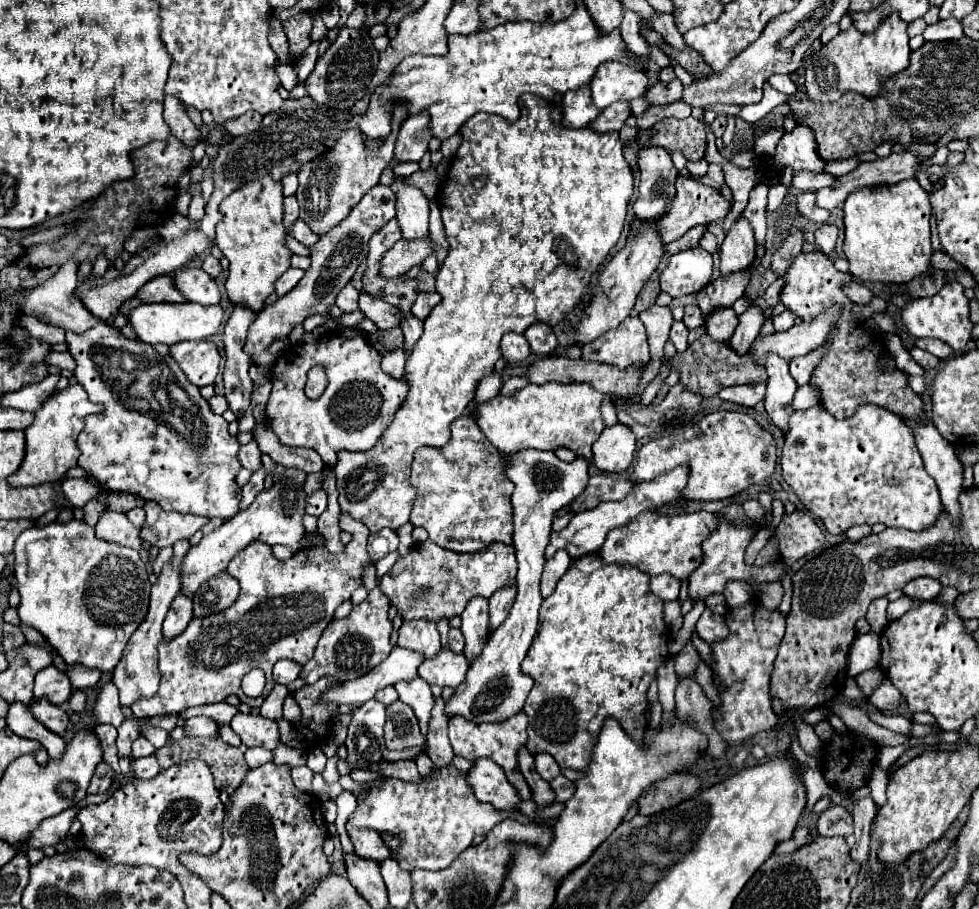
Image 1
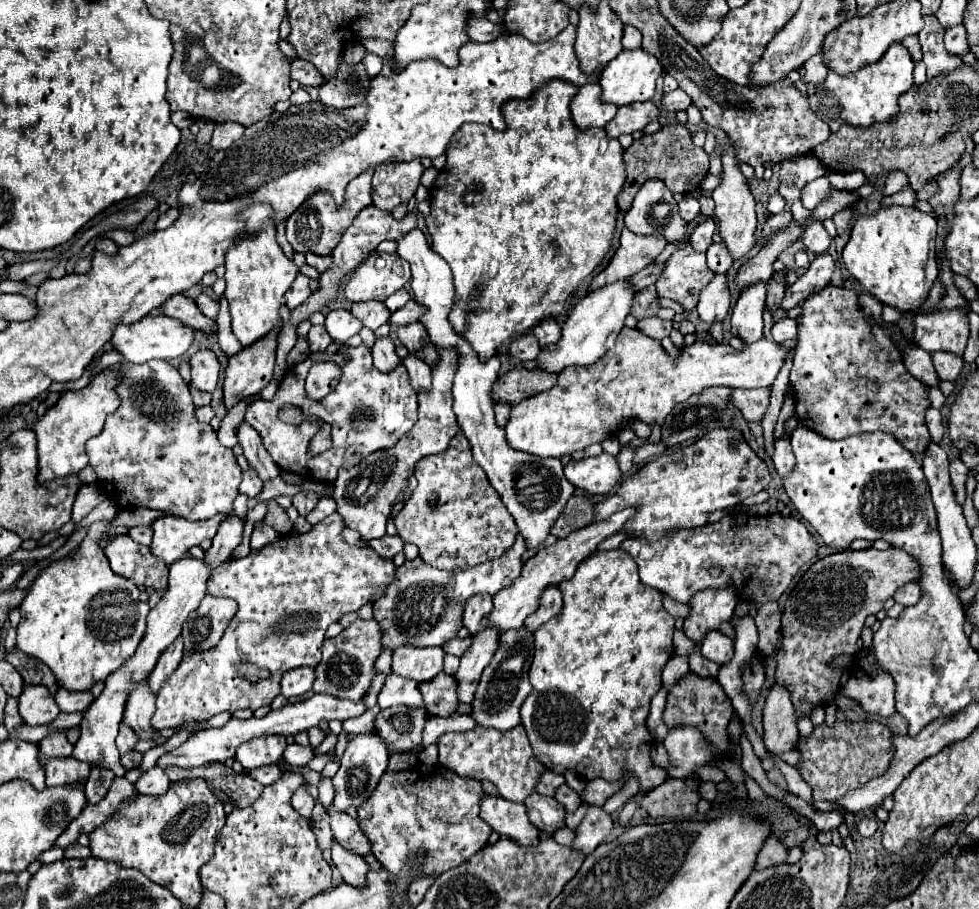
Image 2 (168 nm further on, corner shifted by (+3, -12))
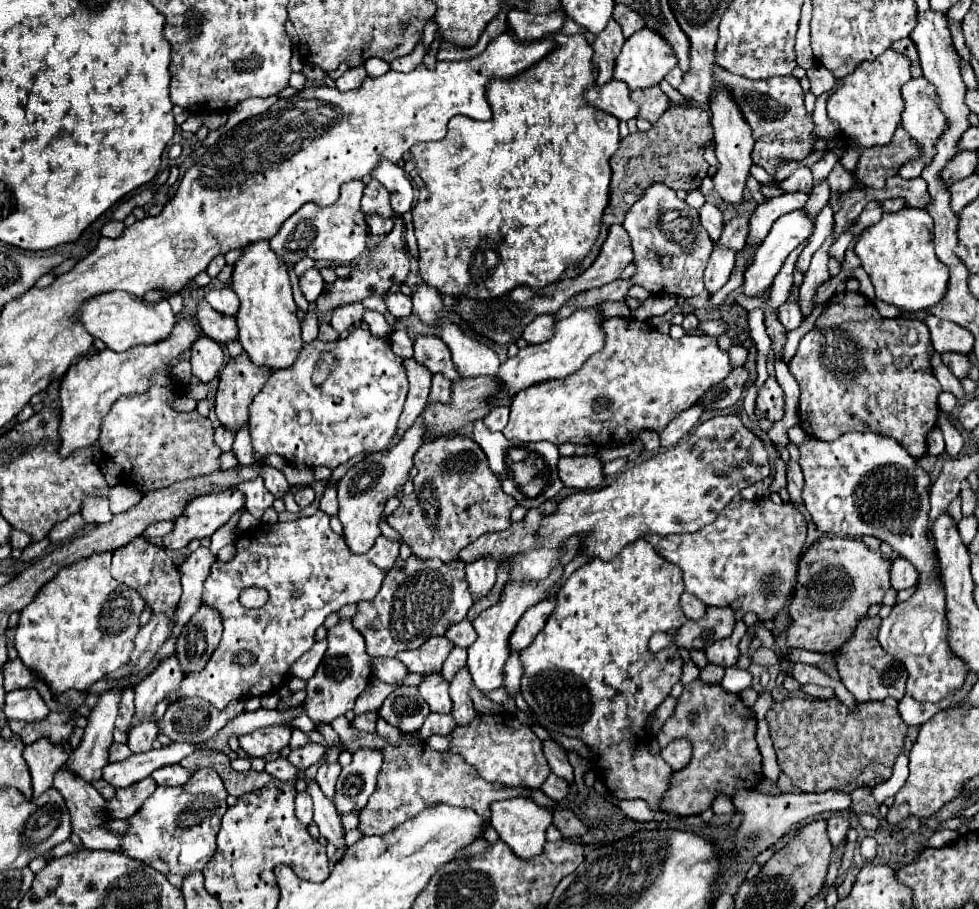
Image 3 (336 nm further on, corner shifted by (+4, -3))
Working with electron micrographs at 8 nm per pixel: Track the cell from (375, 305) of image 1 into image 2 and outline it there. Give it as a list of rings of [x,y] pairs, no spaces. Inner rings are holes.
[[[413,323],[413,325],[407,325],[407,327],[397,327],[395,331],[397,331],[397,337],[401,339],[401,343],[409,349],[409,353],[421,357],[421,359],[427,361],[427,365],[431,365],[431,367],[437,365],[439,353],[437,353],[437,349],[429,343],[423,325]]]

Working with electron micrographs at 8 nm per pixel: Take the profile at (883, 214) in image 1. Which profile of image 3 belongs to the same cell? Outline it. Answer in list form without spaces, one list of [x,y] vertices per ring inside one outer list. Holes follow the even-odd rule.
[[[902,208],[882,214],[882,220],[862,230],[854,254],[868,272],[876,298],[902,308],[904,312],[926,310],[938,304],[946,292],[948,268],[938,260],[932,242],[932,218],[924,208]]]

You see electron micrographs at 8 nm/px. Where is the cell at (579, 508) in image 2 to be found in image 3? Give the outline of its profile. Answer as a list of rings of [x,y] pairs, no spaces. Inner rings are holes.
[[[546,500],[534,510],[528,510],[524,520],[512,524],[506,532],[494,532],[480,536],[474,544],[470,544],[466,550],[460,552],[460,560],[472,562],[482,556],[494,556],[496,562],[502,562],[504,558],[516,556],[522,550],[532,548],[536,542],[536,534],[542,528],[542,520],[556,512],[558,502],[556,500]]]

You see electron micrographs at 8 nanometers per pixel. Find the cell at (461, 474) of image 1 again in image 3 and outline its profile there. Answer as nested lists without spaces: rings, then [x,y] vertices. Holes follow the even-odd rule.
[[[446,436],[424,442],[414,454],[418,468],[414,492],[400,500],[400,506],[386,522],[400,532],[402,542],[412,548],[418,558],[440,558],[444,562],[458,560],[458,552],[488,532],[502,532],[510,526],[510,512],[516,506],[502,492],[498,476],[490,472],[486,456],[468,436]]]

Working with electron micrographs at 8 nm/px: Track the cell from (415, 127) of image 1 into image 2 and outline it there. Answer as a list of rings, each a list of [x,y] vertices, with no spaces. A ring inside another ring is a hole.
[[[419,159],[409,163],[387,163],[375,167],[373,173],[373,205],[385,211],[393,211],[401,203],[409,203],[415,195],[423,173],[423,165]]]

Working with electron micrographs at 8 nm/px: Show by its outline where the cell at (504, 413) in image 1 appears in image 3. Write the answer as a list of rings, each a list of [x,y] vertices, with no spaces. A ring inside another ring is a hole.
[[[610,318],[606,320],[606,332],[608,332],[608,340],[602,348],[602,352],[596,352],[594,356],[590,356],[590,360],[586,360],[582,364],[582,368],[566,378],[560,378],[560,380],[548,380],[548,382],[542,382],[542,384],[534,384],[534,386],[528,386],[524,390],[520,390],[512,404],[510,404],[510,422],[508,426],[502,430],[502,434],[508,438],[508,440],[520,440],[520,442],[552,442],[556,446],[564,444],[564,442],[572,442],[572,444],[604,444],[604,446],[614,446],[614,444],[626,444],[626,442],[632,442],[638,438],[638,430],[642,428],[650,428],[650,430],[656,430],[656,432],[662,432],[668,422],[672,418],[676,418],[682,410],[690,408],[708,388],[716,386],[718,382],[722,382],[730,372],[732,372],[732,364],[730,364],[730,356],[726,350],[722,350],[716,342],[714,336],[682,336],[680,340],[672,340],[668,334],[662,334],[658,332],[656,328],[650,328],[648,322],[640,322],[636,318]]]

